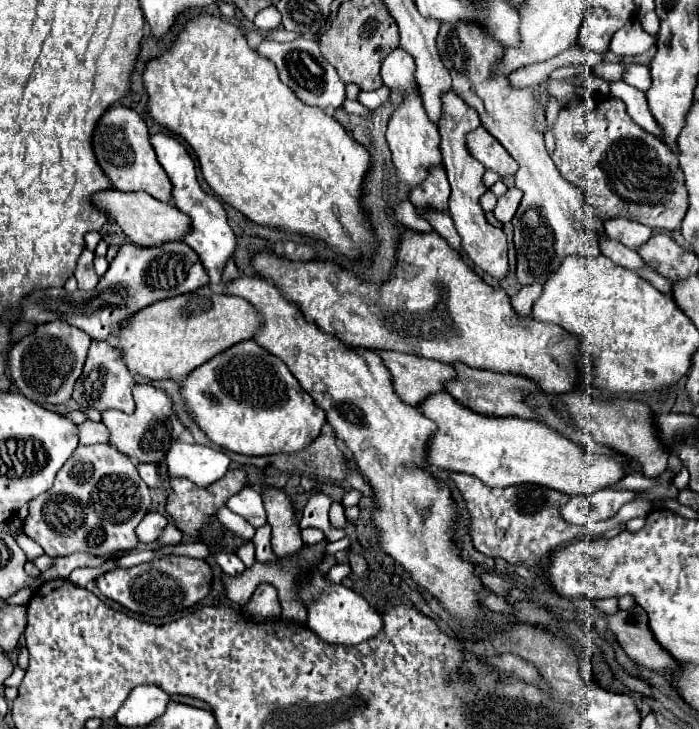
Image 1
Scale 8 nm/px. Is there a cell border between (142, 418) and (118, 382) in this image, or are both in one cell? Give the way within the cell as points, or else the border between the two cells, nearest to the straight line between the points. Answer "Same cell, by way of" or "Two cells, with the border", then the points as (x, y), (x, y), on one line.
Two cells, with the border (102, 412), (107, 409), (116, 409), (123, 411), (123, 413), (133, 414), (136, 411), (136, 401), (134, 400), (132, 390), (136, 388)

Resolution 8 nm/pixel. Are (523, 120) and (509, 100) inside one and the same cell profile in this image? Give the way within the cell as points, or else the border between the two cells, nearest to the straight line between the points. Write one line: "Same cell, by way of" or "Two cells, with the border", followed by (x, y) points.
Same cell, by way of (515, 110)

